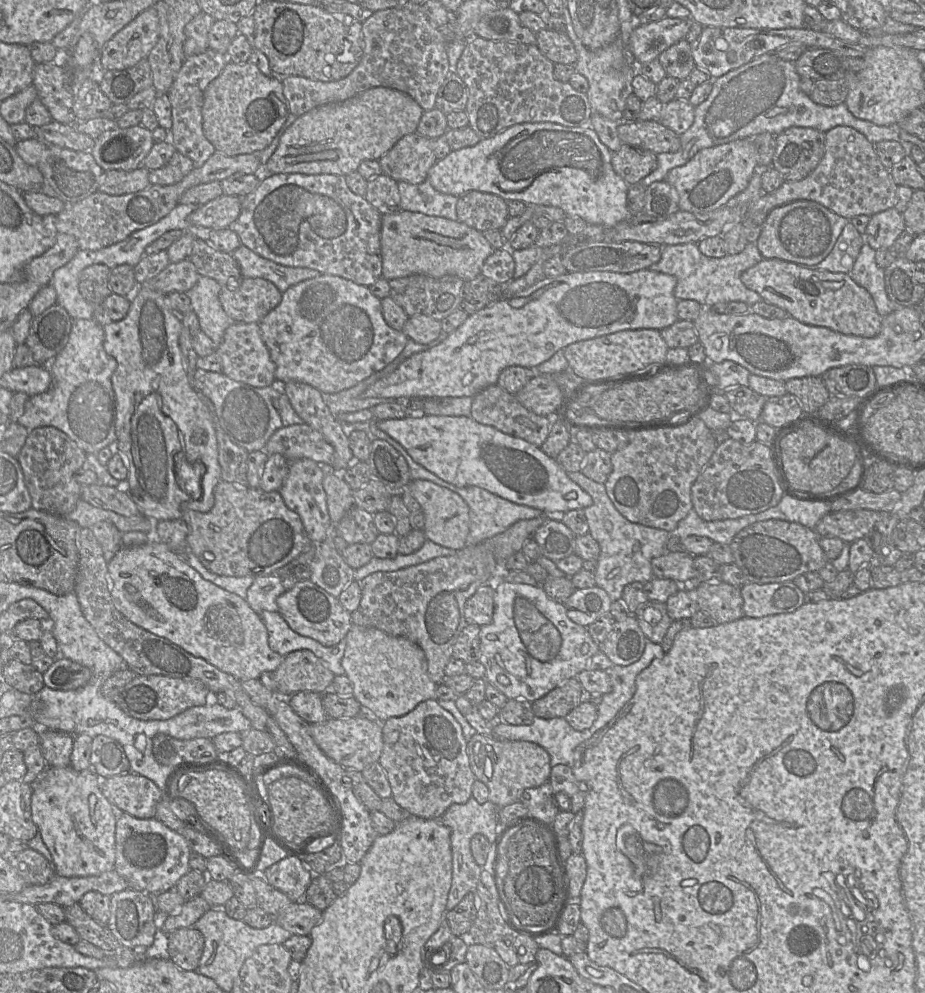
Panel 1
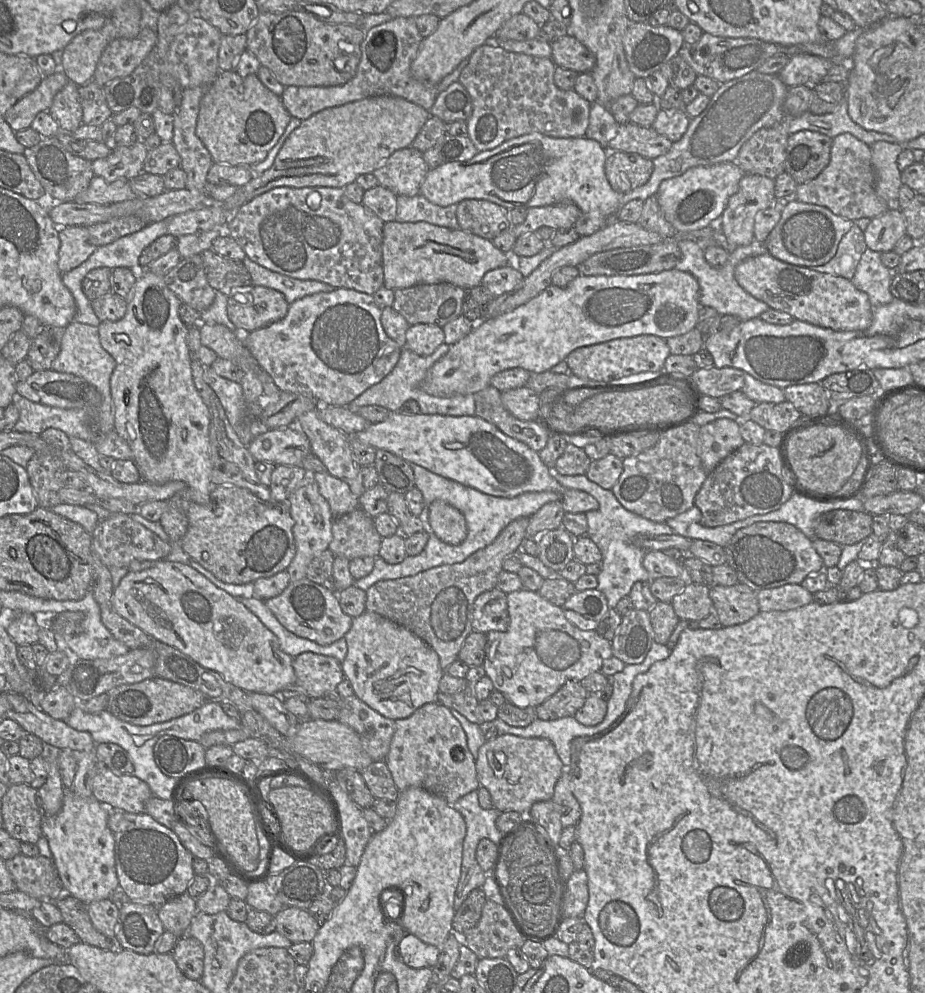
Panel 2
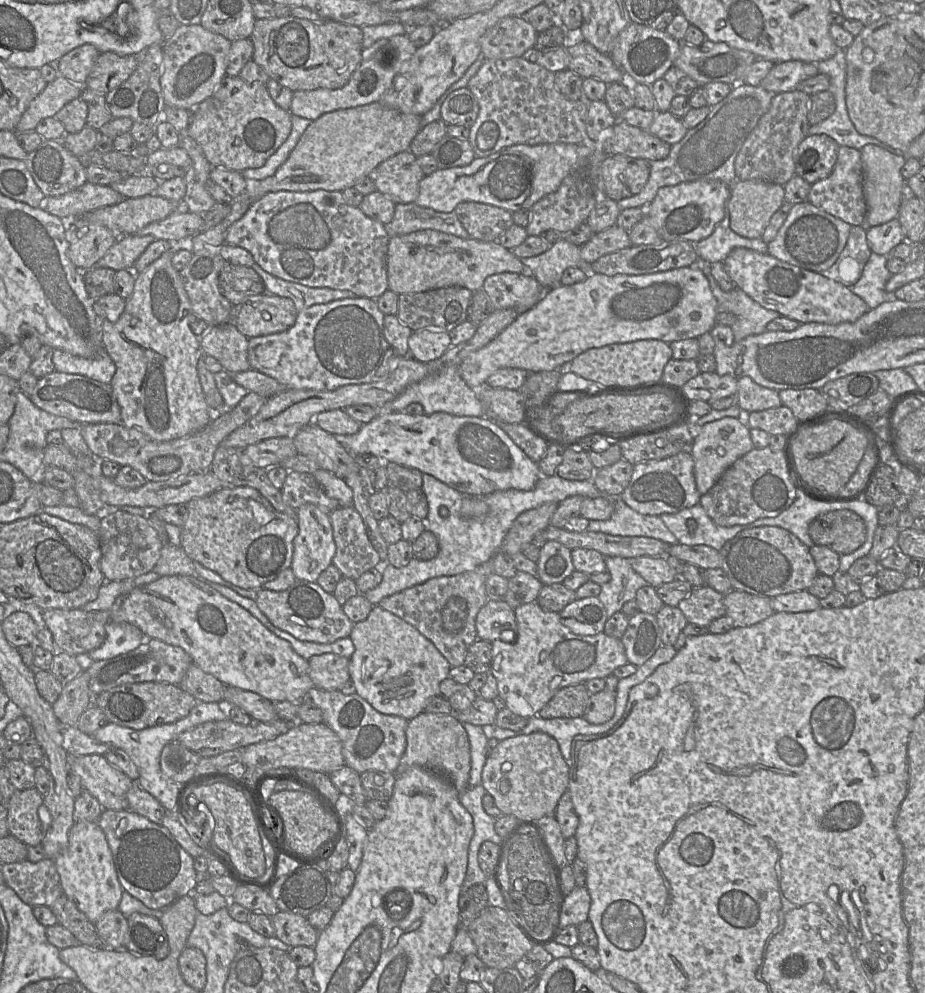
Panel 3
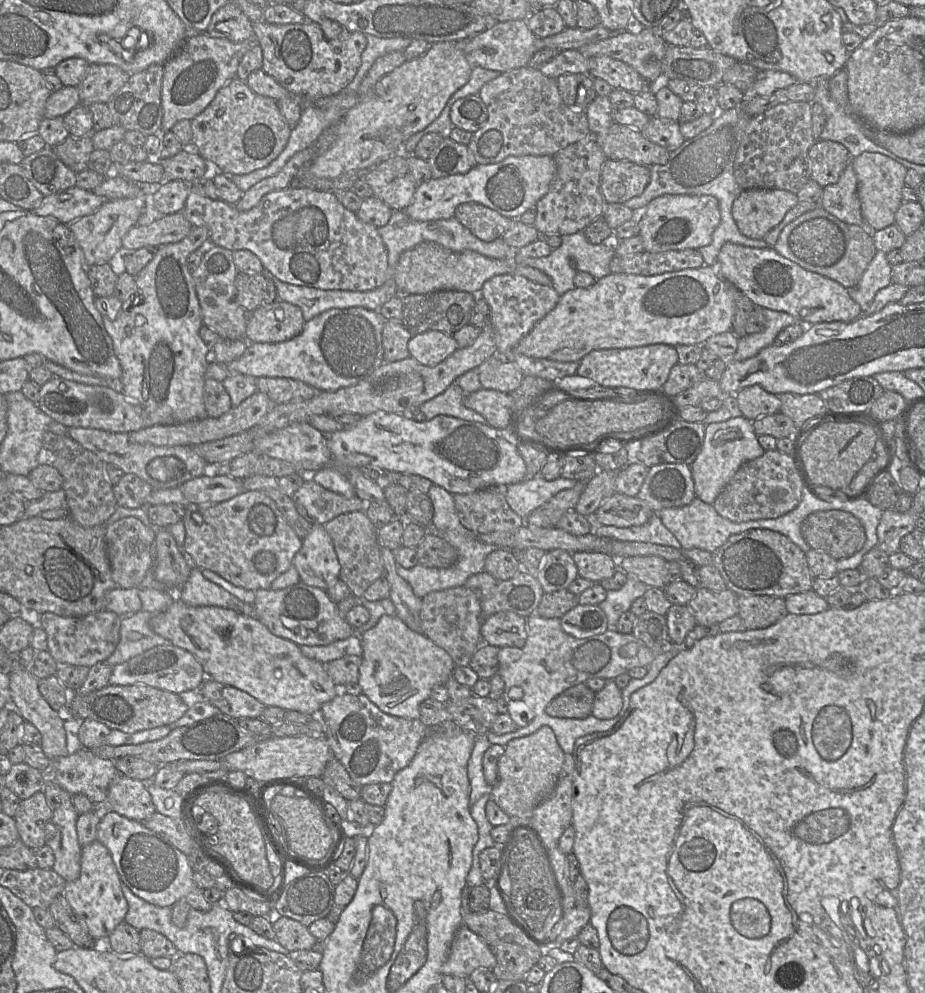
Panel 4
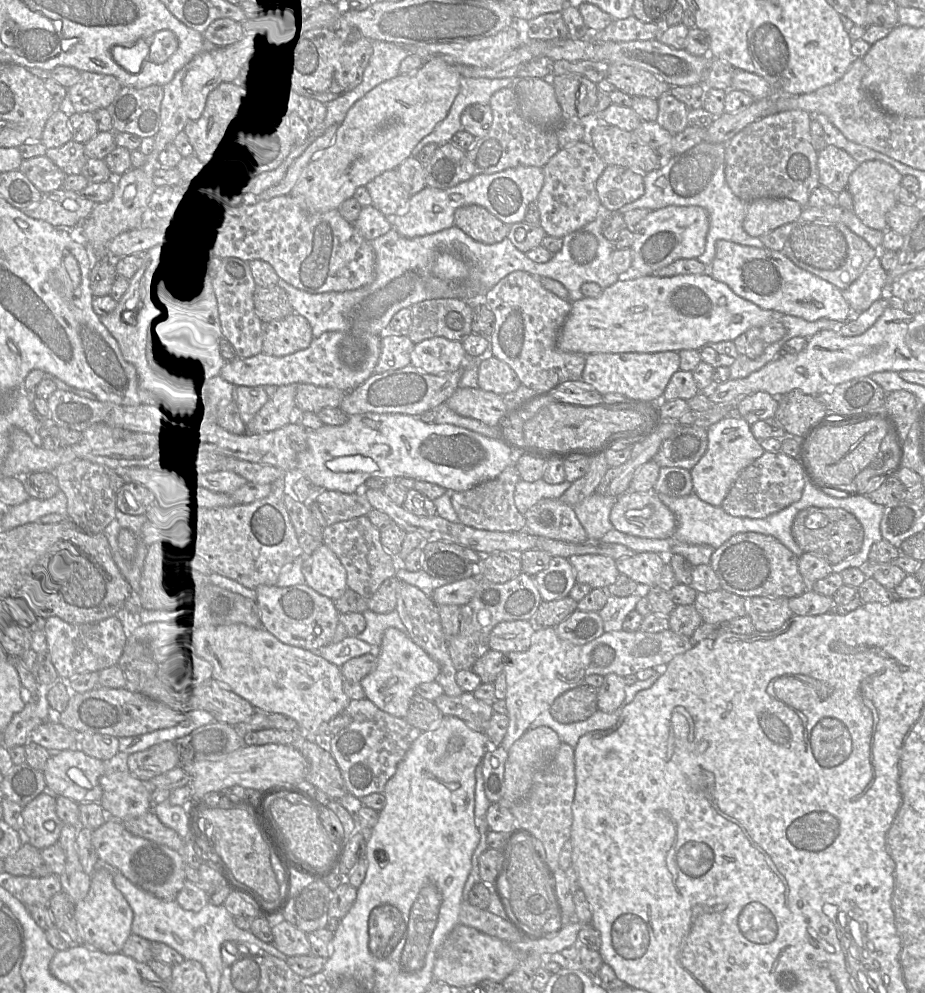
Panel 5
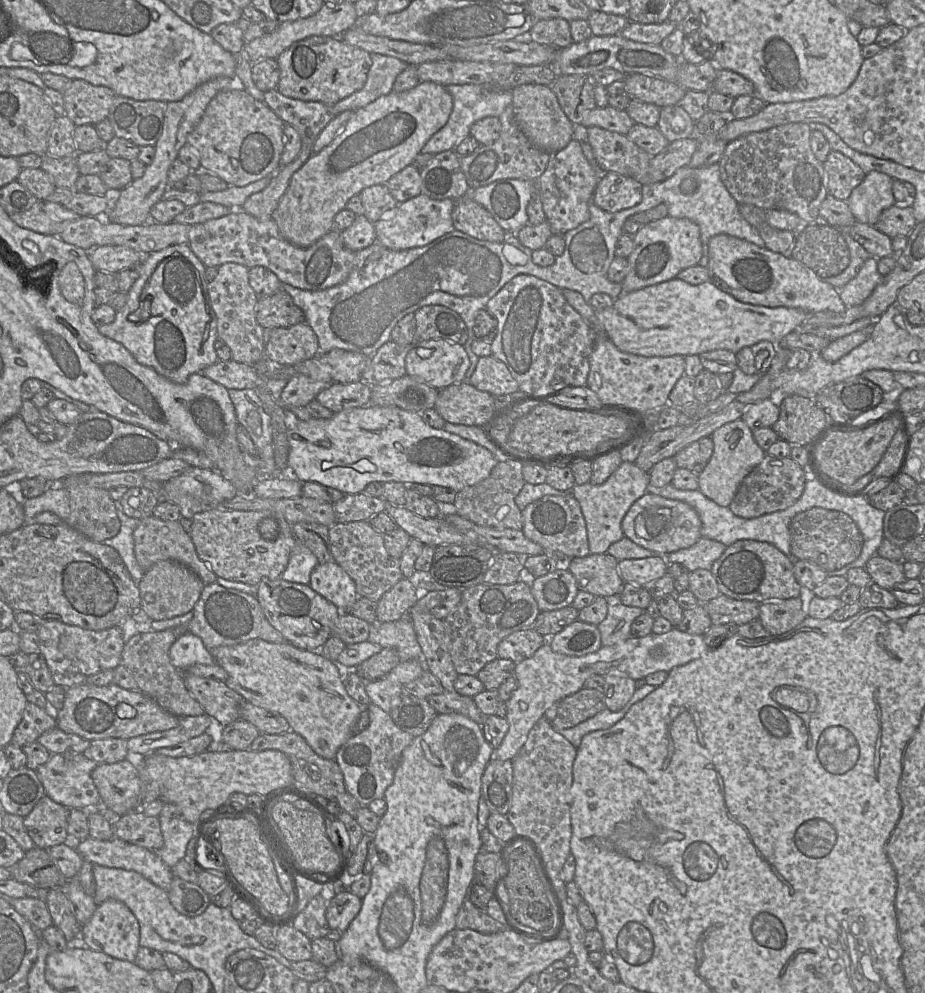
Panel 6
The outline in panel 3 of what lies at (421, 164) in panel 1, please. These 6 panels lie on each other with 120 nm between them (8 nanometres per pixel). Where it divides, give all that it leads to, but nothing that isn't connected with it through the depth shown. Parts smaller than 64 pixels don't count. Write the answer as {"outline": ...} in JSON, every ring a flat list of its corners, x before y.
{"outline":[[410,150,383,161,369,175,376,189,395,204,415,202,424,176,417,157]]}

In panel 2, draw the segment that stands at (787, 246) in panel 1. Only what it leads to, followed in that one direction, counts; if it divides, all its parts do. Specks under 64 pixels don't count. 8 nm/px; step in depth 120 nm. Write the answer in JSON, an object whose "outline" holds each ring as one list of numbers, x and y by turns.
{"outline":[[792,198,782,203,780,220,764,243,769,254,780,261,797,266,822,266,835,256,841,239,852,226,853,220,835,215,827,207]]}

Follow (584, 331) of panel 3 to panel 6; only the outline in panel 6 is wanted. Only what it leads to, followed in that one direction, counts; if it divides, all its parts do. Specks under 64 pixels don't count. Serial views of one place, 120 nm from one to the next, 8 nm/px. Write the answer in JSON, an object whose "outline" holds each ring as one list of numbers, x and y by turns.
{"outline":[[678,278,623,293,614,301,613,306,595,311,599,330,603,331,620,351,646,357,700,355,717,349,737,353,740,349,760,341,778,344,783,337,802,325,808,314,809,312,800,308,766,307,741,302,710,280,692,285]]}

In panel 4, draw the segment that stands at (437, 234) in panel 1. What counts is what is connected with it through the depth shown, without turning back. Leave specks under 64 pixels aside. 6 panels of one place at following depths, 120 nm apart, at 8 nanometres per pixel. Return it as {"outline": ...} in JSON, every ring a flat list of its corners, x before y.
{"outline":[[423,242,416,247,405,251,399,258,394,271,394,280,400,295,426,294,437,291,455,290,479,294,484,283,490,278,515,273,522,275,529,280,545,286,552,286,551,278,543,271,525,265,518,265,515,261,505,261,489,258,472,250,454,252,434,242]]}

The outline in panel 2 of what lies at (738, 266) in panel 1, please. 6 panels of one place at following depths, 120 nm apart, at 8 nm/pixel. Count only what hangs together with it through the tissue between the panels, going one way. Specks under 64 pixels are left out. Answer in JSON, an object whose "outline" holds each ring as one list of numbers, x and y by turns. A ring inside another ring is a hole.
{"outline":[[719,221,715,223,715,230,712,237,705,238,702,245,693,240,680,240,678,246,682,252,682,257,676,264,675,269,692,274,699,284,699,301,700,305,715,308,719,315,730,314,746,321,752,318,760,317,760,315,770,309,768,304,760,301,745,291,735,279,735,268,743,260,759,255,765,255,768,252,764,242,753,240,747,246,731,247,726,236,719,227],[711,245,719,245,729,252,729,257,721,267,711,266,705,259,704,249]]}

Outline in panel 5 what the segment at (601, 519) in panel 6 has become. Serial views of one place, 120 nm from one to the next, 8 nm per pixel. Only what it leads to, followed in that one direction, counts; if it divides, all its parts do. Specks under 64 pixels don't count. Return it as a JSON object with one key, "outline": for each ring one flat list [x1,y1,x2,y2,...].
{"outline":[[595,492,573,507,589,541,601,541,608,531,614,529,609,517,617,498]]}

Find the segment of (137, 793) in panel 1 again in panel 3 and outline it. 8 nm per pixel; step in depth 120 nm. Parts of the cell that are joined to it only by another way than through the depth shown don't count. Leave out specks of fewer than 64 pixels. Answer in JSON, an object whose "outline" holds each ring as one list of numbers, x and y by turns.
{"outline":[[68,755,68,774,80,778,81,786,87,790,102,806,103,810,129,810,127,793,134,782,122,771,111,765,102,755]]}

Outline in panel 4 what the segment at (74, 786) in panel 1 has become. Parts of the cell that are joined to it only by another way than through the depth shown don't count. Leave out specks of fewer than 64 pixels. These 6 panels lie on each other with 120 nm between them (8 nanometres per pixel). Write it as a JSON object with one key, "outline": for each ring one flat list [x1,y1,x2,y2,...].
{"outline":[[98,840,82,847,80,875,75,881,66,883,64,896,95,940,108,938,125,921,128,912,128,903,122,893,121,880,112,856]]}

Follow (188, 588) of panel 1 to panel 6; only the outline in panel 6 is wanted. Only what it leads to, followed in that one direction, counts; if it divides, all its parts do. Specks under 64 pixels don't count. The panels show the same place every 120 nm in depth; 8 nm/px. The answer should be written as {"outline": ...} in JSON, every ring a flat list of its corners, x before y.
{"outline":[[262,639,220,646,210,652,215,663,227,673,226,686,240,694,246,702,282,715,291,730,300,734,319,756,335,759,339,748,354,735,354,725,365,708,348,695,343,684,343,669,319,652,303,650,288,642,271,643]]}

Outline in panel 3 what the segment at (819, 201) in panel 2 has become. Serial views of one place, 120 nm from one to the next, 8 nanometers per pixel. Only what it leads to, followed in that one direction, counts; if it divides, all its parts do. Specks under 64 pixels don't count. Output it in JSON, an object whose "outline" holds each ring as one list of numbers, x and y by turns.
{"outline":[[840,146,831,174,811,184,807,201,851,225,862,226,866,220,867,206,863,190,863,170,860,150]]}

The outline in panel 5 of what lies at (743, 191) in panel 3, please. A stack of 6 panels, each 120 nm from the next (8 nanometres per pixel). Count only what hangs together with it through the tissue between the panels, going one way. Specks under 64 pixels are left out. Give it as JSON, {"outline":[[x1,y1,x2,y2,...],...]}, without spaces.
{"outline":[[759,198,747,203,744,230,761,237,772,230,799,219,803,207,789,198]]}

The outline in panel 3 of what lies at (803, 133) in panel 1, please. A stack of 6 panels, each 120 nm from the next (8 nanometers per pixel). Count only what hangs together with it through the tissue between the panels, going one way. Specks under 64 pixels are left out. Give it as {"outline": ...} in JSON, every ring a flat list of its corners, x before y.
{"outline":[[809,134,794,152,795,172,813,184,827,178,837,161,839,145,825,134]]}

